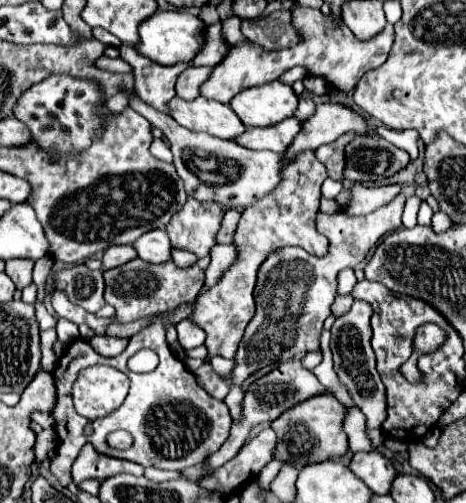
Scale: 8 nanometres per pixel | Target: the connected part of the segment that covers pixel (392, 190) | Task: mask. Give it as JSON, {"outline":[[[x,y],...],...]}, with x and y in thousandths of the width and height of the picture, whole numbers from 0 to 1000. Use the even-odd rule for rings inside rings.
{"outline":[[[764,364],[755,372],[755,400],[742,416],[747,427],[785,427],[824,404],[841,400],[858,384],[858,368],[828,368],[828,372],[781,372]]]}

